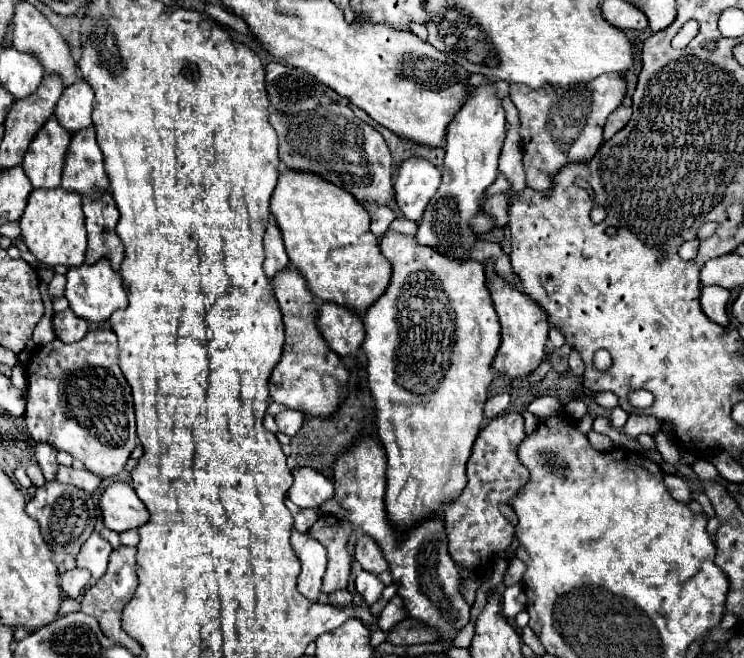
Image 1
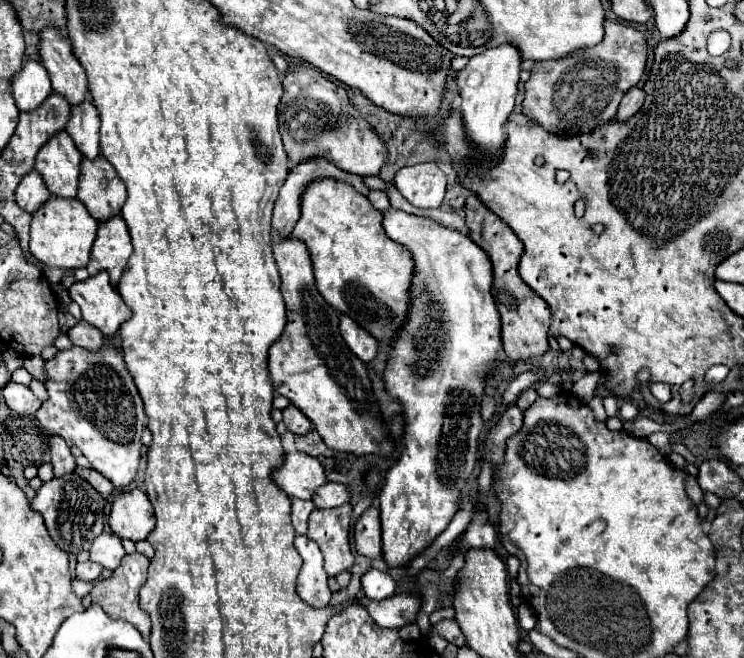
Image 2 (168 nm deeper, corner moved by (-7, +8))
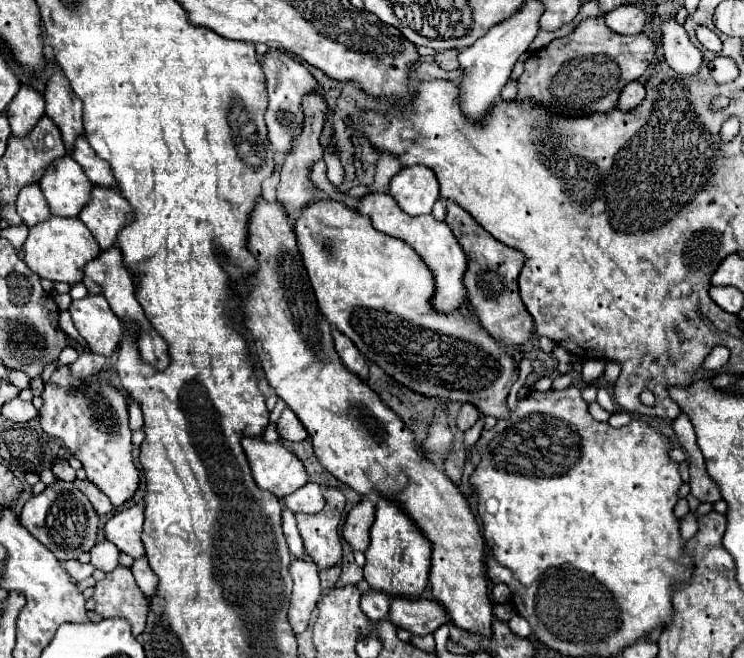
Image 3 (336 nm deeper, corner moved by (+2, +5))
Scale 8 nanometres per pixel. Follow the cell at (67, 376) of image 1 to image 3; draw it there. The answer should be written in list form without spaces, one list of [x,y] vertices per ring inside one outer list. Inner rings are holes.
[[[61,367],[57,369],[51,379],[45,383],[45,391],[43,391],[43,407],[39,411],[39,421],[45,433],[49,433],[51,437],[57,437],[63,441],[65,447],[69,447],[69,451],[83,463],[83,469],[87,473],[87,479],[99,487],[115,507],[121,507],[125,501],[129,501],[135,491],[139,489],[139,469],[133,463],[131,457],[131,429],[129,429],[129,415],[127,415],[127,401],[125,397],[111,385],[107,385],[105,381],[93,383],[93,387],[89,383],[85,383],[83,379],[73,381],[69,375],[69,367]],[[71,385],[77,385],[77,393],[75,397],[69,393]]]

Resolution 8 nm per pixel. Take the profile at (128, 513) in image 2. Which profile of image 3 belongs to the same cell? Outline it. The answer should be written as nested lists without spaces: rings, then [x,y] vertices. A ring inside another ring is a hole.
[[[133,505],[123,509],[121,513],[113,515],[105,525],[105,537],[119,547],[121,553],[139,559],[145,555],[141,543],[141,529],[143,529],[143,509]]]

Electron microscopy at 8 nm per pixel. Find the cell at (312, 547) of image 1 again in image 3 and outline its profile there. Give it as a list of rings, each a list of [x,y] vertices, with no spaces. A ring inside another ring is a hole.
[[[293,559],[291,577],[293,577],[293,593],[289,605],[289,623],[293,627],[293,635],[297,637],[307,629],[309,619],[321,597],[319,569],[311,559],[303,559],[303,561]]]

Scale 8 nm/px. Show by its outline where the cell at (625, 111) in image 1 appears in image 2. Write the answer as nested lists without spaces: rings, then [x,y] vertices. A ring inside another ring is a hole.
[[[630,88],[630,92],[626,92],[626,96],[622,98],[620,106],[618,106],[618,114],[616,114],[616,120],[622,122],[622,120],[628,120],[630,116],[634,116],[640,106],[644,104],[644,90],[642,88]]]

